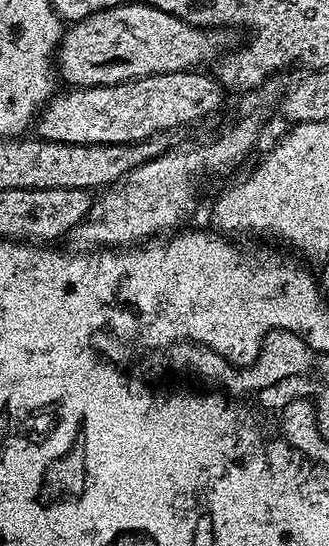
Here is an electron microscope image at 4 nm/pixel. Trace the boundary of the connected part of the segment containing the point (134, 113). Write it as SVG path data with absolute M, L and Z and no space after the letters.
M180 70L167 74L156 74L134 82L115 86L87 86L69 88L49 99L49 105L38 113L35 119L36 137L47 142L65 142L69 146L94 146L95 144L123 144L124 142L145 142L156 134L169 134L180 126L193 126L209 118L227 97L216 77L209 72Z

